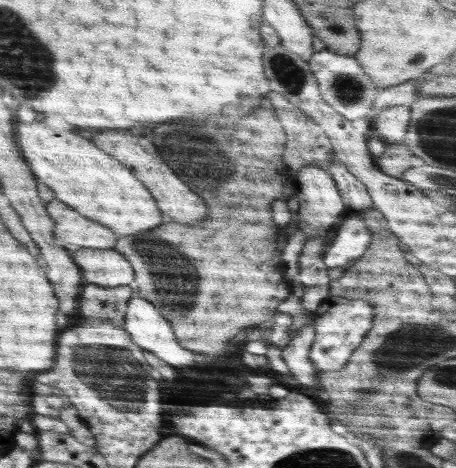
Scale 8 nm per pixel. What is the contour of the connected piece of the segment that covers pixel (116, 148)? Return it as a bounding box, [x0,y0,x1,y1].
[91,130,206,224]

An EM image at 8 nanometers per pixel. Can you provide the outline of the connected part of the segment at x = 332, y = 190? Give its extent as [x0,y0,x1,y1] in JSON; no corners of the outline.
[293,165,349,240]

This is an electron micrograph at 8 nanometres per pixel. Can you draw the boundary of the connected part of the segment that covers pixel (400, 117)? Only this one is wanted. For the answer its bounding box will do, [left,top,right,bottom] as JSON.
[374,105,411,144]

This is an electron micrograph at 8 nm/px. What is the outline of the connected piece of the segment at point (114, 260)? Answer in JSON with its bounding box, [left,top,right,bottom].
[72,248,134,287]

